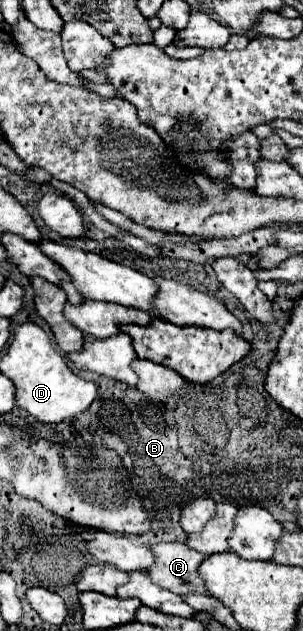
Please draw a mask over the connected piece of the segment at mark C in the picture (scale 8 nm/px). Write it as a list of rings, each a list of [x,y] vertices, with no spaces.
[[[159,542],[153,544],[151,550],[155,554],[153,570],[149,570],[153,582],[177,592],[179,596],[185,596],[189,592],[209,596],[199,574],[199,566],[205,560],[205,554],[181,542]]]

